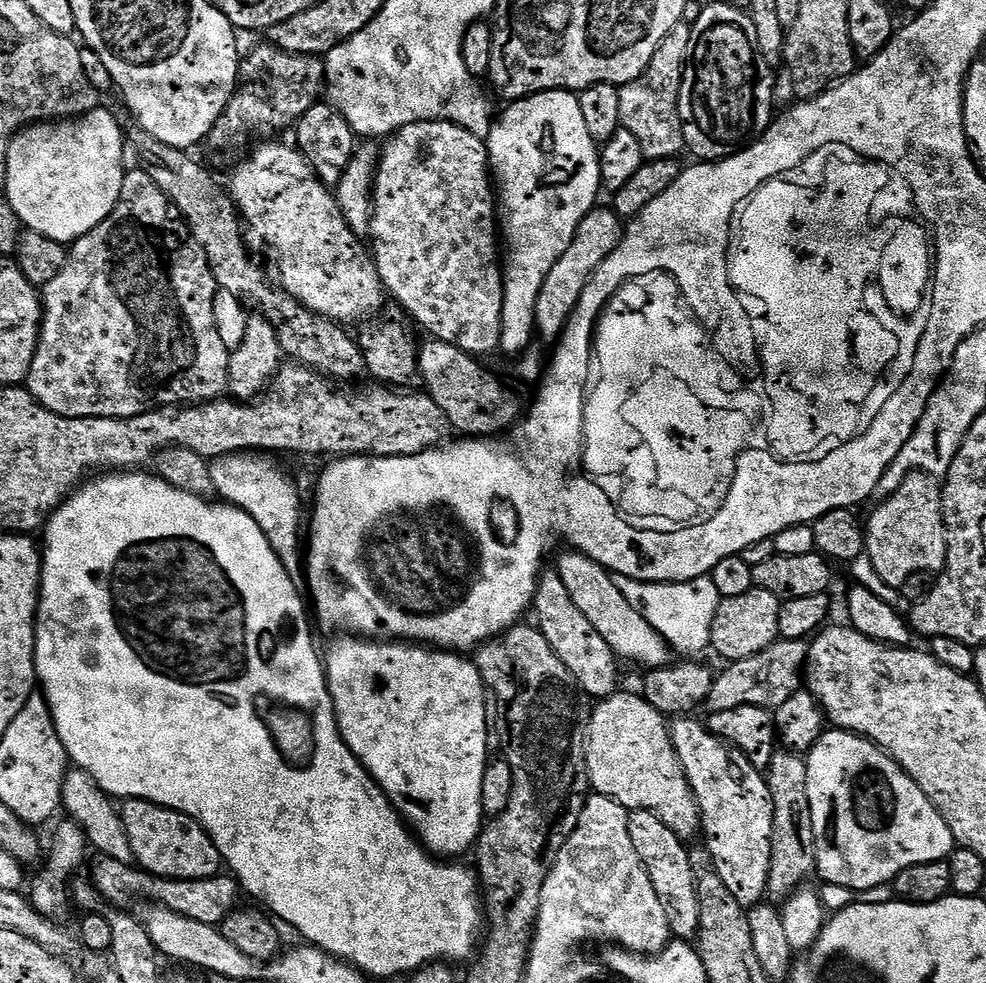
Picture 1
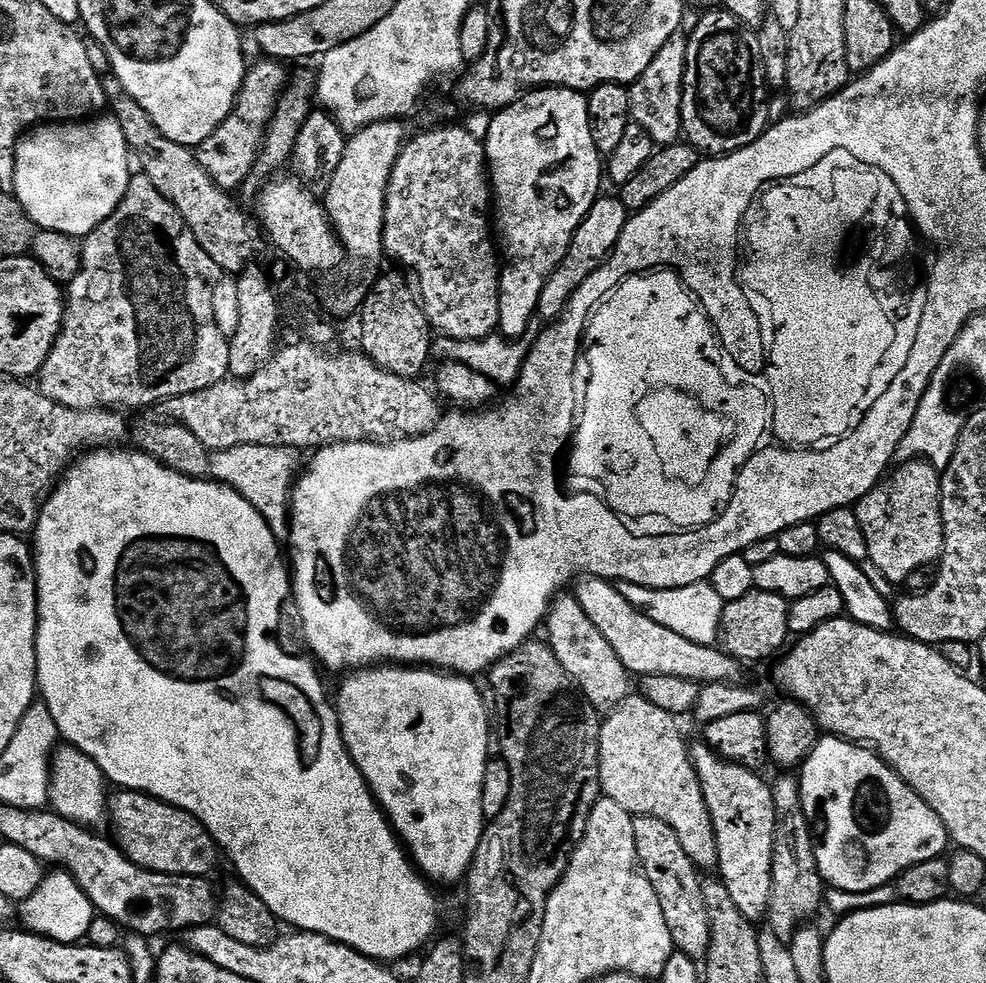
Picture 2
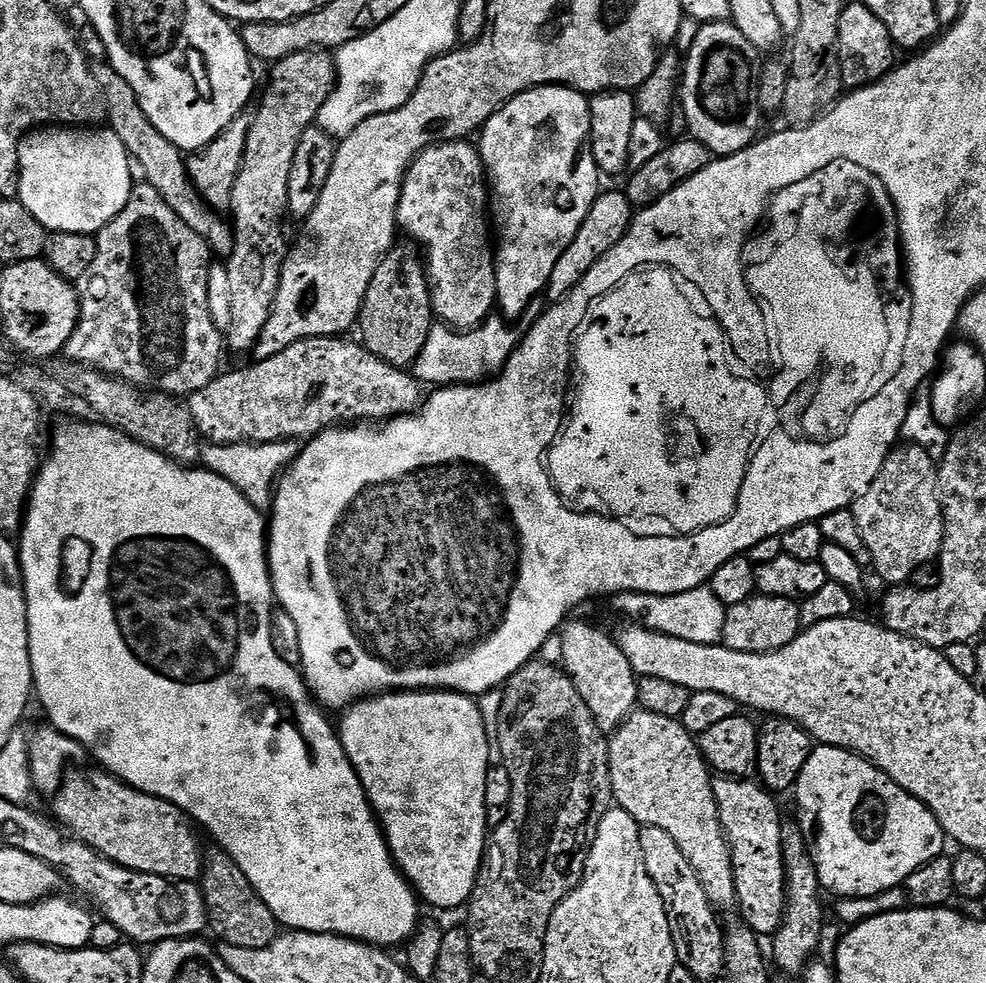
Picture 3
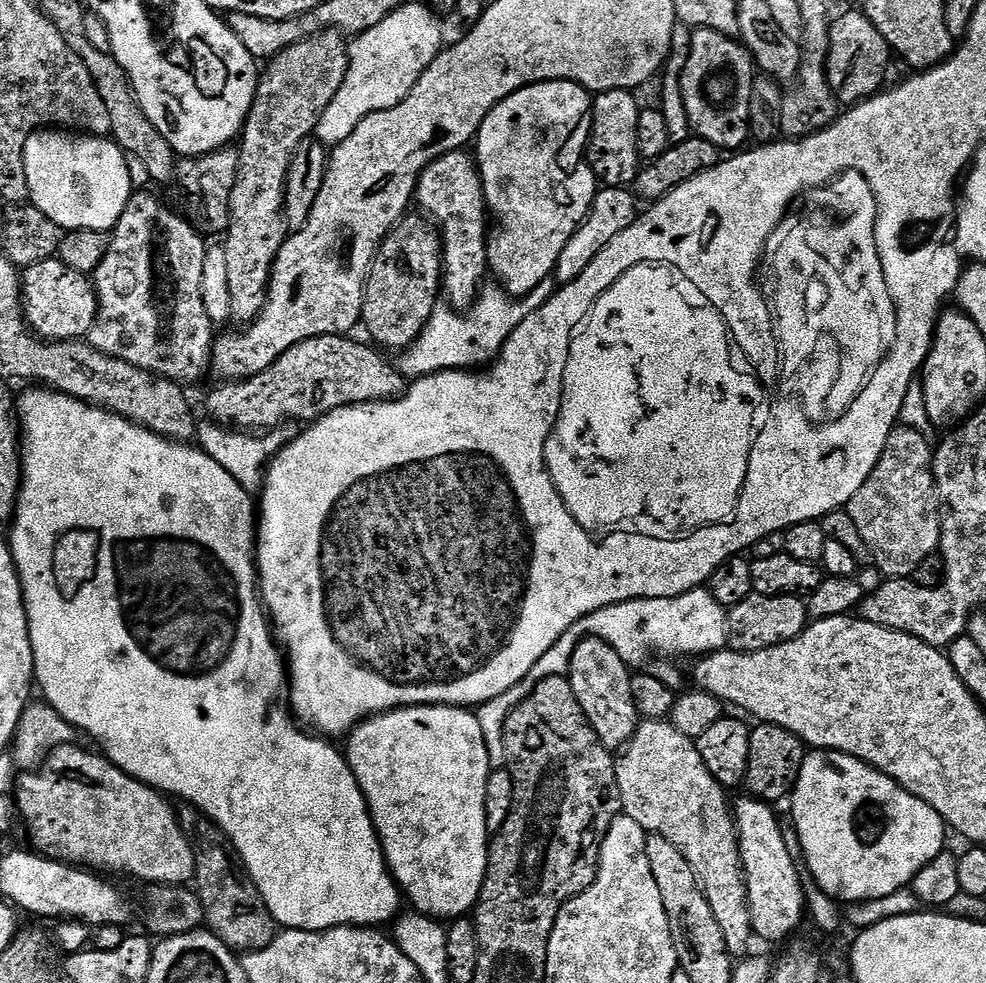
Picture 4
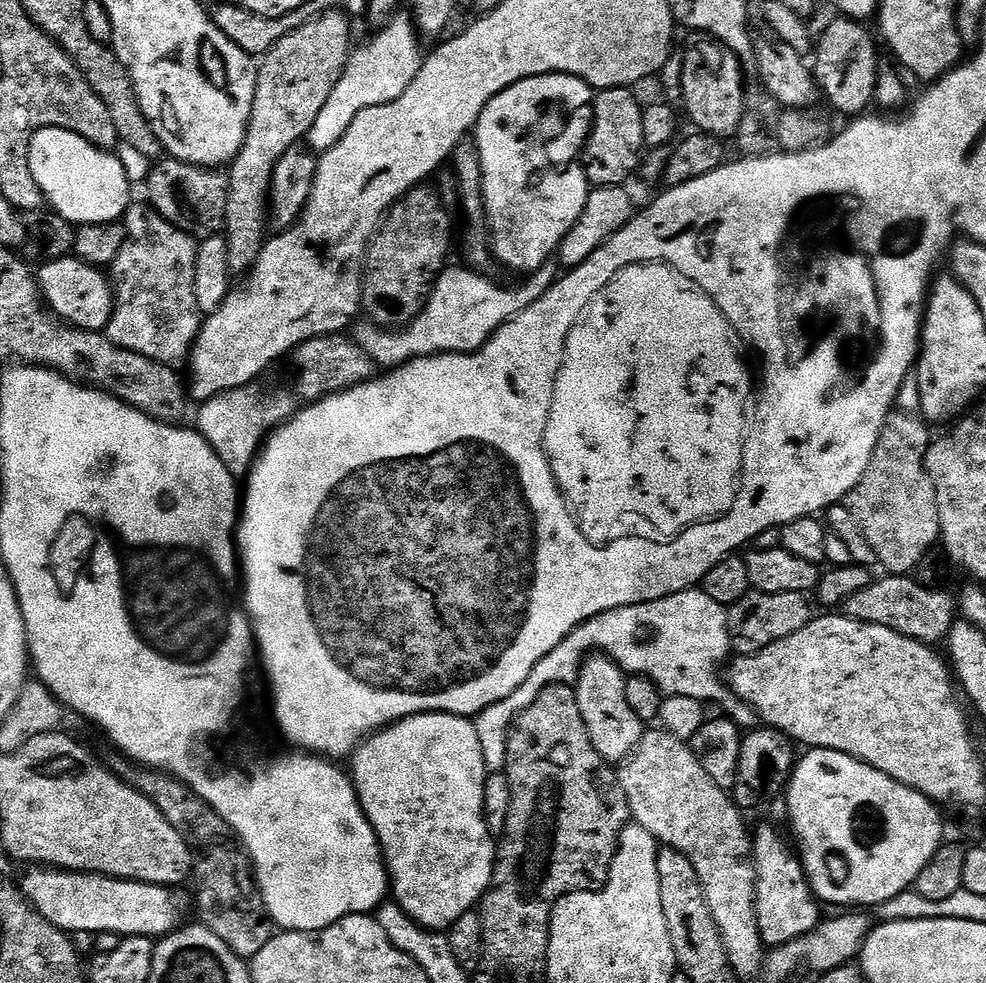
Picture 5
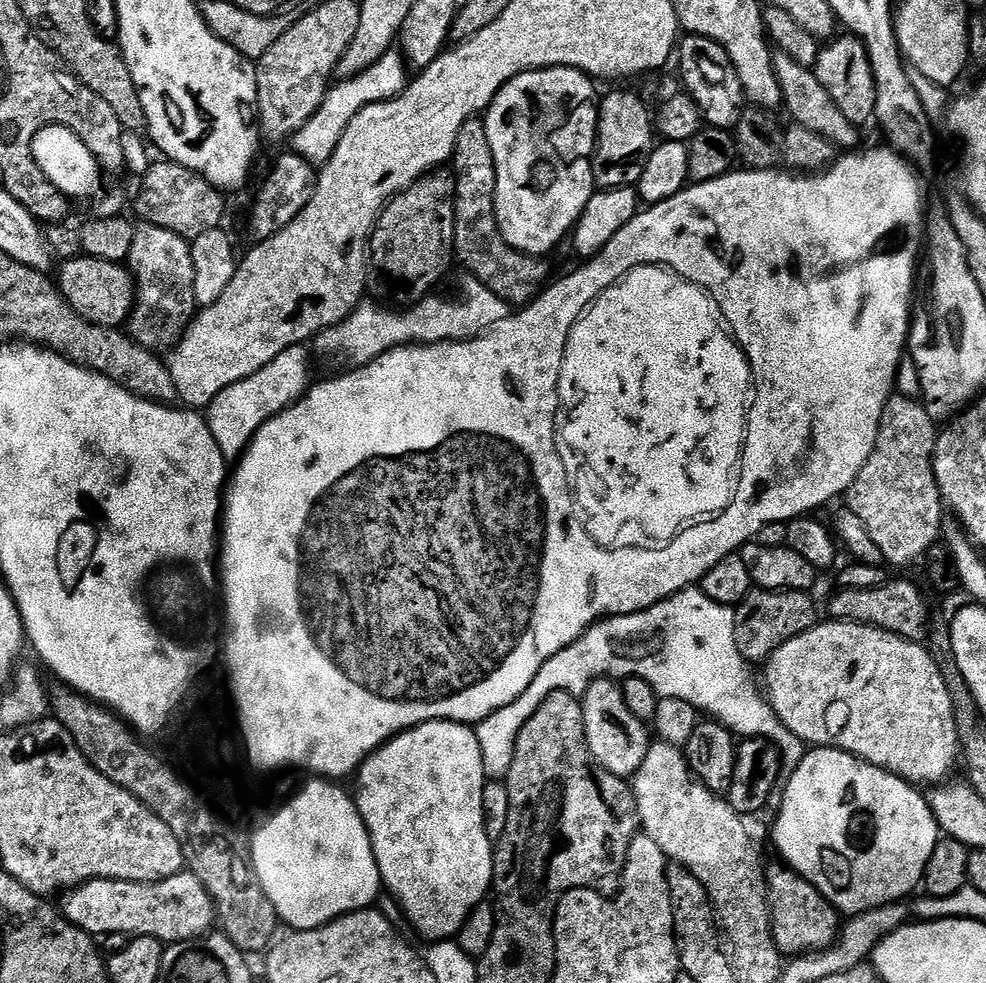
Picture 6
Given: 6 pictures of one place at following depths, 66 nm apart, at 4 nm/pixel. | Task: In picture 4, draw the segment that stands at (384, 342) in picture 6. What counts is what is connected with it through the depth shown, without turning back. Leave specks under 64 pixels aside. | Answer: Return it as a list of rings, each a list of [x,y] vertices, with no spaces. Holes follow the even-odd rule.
[[[549,278],[538,282],[530,294],[513,298],[503,287],[481,287],[476,303],[471,308],[460,311],[447,303],[440,302],[430,314],[430,322],[422,330],[419,338],[395,357],[396,371],[405,378],[419,378],[430,372],[445,370],[480,370],[491,365],[500,354],[500,347],[507,342],[510,334],[534,314],[534,310],[542,310],[558,287],[555,279]]]

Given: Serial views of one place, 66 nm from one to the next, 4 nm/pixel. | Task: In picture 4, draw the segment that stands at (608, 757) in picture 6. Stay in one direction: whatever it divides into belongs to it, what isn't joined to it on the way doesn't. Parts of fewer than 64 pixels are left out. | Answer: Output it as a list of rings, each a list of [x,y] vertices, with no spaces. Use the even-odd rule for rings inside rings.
[[[593,636],[578,644],[572,655],[568,681],[578,698],[578,706],[582,706],[582,714],[586,714],[594,734],[598,734],[609,750],[623,749],[642,722],[641,714],[634,706],[634,694],[630,694],[633,675],[633,669],[618,658],[614,646]]]

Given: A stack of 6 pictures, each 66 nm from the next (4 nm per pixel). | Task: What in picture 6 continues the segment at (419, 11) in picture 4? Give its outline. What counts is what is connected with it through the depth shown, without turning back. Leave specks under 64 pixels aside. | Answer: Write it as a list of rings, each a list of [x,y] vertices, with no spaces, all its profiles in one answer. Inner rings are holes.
[[[389,50],[372,66],[362,70],[362,74],[352,76],[349,80],[333,83],[328,89],[328,95],[324,97],[322,106],[318,106],[316,113],[292,137],[291,151],[296,152],[306,164],[324,165],[334,154],[338,142],[342,142],[342,134],[346,134],[346,126],[350,126],[353,118],[366,106],[386,102],[400,95],[409,80],[410,72],[403,55],[399,51]]]

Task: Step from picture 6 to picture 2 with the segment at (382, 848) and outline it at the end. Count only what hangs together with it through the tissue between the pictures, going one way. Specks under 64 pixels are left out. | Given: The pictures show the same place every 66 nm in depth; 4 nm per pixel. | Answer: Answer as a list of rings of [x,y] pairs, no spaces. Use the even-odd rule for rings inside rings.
[[[365,666],[345,675],[341,680],[344,681],[340,684],[340,693],[334,696],[334,707],[337,716],[340,717],[340,733],[344,739],[344,745],[354,762],[354,766],[358,766],[362,778],[368,783],[368,789],[372,792],[372,796],[377,804],[384,809],[388,823],[396,831],[396,835],[400,837],[417,869],[436,886],[439,884],[456,884],[459,880],[461,883],[472,868],[476,851],[482,842],[486,827],[484,811],[482,810],[482,782],[486,778],[486,766],[490,759],[487,752],[490,713],[484,705],[485,693],[476,689],[477,681],[475,679],[427,666]]]

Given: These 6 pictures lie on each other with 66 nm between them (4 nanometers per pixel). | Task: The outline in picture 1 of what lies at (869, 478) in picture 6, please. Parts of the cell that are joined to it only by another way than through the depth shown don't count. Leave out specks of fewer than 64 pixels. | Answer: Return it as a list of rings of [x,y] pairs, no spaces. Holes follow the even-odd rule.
[[[911,472],[902,482],[902,486],[898,486],[898,490],[894,490],[894,494],[883,497],[879,503],[880,505],[873,510],[872,517],[866,520],[864,533],[866,560],[871,571],[877,572],[882,578],[882,582],[898,589],[906,582],[906,578],[910,578],[910,574],[943,572],[944,564],[948,561],[950,532],[944,522],[944,493],[941,481],[925,472]]]

